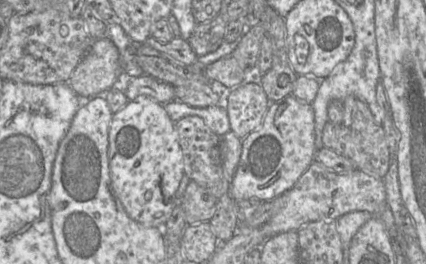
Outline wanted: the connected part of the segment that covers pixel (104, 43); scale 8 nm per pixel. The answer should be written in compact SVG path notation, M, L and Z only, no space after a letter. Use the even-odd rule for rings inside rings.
M104 36L94 40L75 68L69 85L80 98L93 98L112 89L121 73L119 50Z

